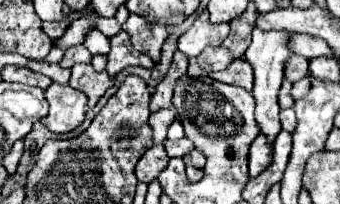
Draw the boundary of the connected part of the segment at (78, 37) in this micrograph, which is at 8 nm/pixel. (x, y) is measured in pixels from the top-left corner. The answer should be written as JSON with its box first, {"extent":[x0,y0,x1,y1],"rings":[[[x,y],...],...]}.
{"extent":[54,19,94,49],"rings":[[[86,19],[72,21],[70,27],[64,31],[64,35],[54,41],[54,45],[60,47],[60,49],[68,49],[68,47],[72,47],[72,45],[84,43],[84,37],[86,37],[86,33],[88,33],[90,29],[94,29],[94,25],[90,25]]]}

